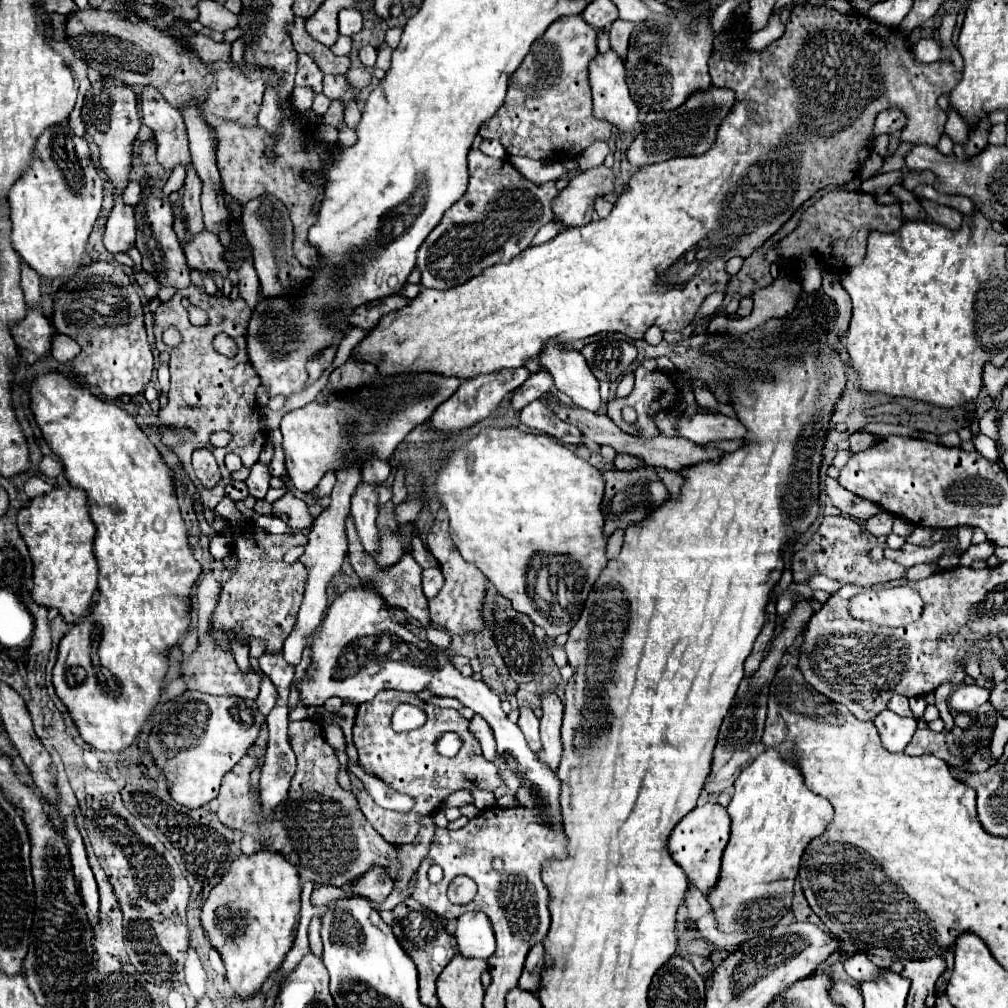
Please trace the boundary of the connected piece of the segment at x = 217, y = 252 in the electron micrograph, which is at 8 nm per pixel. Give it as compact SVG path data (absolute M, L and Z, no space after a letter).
M202 230L198 236L194 236L192 242L184 244L184 254L188 260L188 266L192 270L200 272L218 272L224 278L228 276L228 260L226 260L226 250L220 244L216 234L210 234Z

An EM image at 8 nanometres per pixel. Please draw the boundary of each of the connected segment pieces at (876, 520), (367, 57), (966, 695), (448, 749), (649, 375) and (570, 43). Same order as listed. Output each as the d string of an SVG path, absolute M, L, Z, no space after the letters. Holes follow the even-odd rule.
M884 512L884 514L878 514L878 516L870 518L870 520L866 520L864 526L874 536L888 536L892 532L892 520L894 520L892 514Z
M372 46L360 48L360 62L366 68L374 68L374 64L376 64L376 48L372 48Z
M976 684L972 686L960 686L950 696L950 710L952 712L976 712L982 704L986 704L990 698L990 692L986 688L980 688Z
M448 732L436 742L436 750L441 755L453 757L459 752L461 745L461 738L456 733Z
M638 366L634 390L626 398L608 402L608 418L612 418L612 422L626 434L654 438L654 436L658 436L654 416L660 410L672 406L676 400L676 394L678 394L678 390L668 374L664 374L660 370L648 372L642 366ZM622 406L632 406L636 410L638 420L634 426L620 426L620 408Z
M582 16L558 18L550 28L532 44L526 60L510 76L508 94L498 112L480 126L482 138L498 140L510 156L526 156L534 160L564 162L582 154L594 140L608 140L612 124L592 116L592 94L588 86L588 62L596 56L598 30L582 20Z

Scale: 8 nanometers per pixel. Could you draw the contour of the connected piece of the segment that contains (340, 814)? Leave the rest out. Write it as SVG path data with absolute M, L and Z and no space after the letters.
M314 720L290 722L288 740L296 754L298 766L288 796L276 806L272 822L266 822L260 798L255 798L252 794L250 774L258 765L258 759L248 755L222 780L218 794L218 820L224 826L242 830L256 842L270 844L276 852L284 854L296 866L302 882L310 880L314 884L348 888L366 872L370 872L370 868L384 868L386 874L396 880L400 870L398 848L394 844L388 844L372 828L372 824L358 808L356 796L340 788L336 776L340 770L340 762L332 746L324 740L322 728Z

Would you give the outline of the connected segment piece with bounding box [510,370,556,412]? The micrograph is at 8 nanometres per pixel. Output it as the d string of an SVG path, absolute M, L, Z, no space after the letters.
M540 370L540 372L534 372L528 376L528 380L512 392L510 396L510 408L520 412L524 406L528 406L530 402L542 398L546 392L552 392L556 390L554 388L554 378L550 376L550 372L546 370Z

